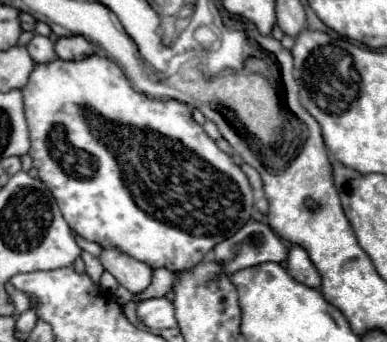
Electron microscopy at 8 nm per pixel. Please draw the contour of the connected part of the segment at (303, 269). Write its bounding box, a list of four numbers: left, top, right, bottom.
[286,245,320,289]

